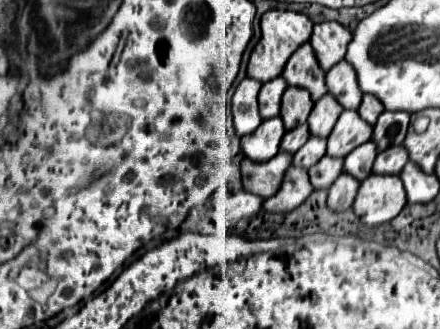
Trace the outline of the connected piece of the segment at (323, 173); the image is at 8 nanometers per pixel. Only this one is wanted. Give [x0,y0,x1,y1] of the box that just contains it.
[309,156,343,190]

